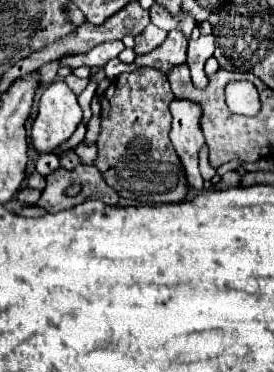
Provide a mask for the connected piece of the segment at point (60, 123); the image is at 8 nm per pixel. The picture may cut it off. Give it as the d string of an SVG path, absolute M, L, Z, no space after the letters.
M63 81L51 83L39 99L39 111L31 125L31 143L35 151L53 153L67 143L81 119L83 113L77 95Z

